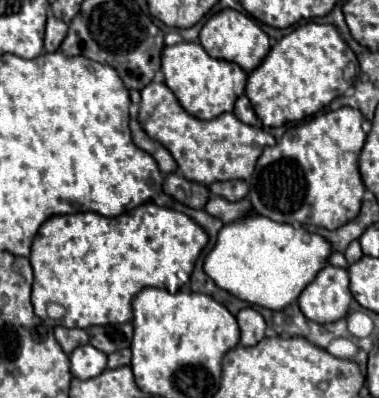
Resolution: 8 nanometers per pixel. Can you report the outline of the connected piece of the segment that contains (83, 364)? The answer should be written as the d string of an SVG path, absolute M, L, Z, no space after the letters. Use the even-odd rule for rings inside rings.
M91 344L75 348L69 360L71 360L71 374L79 380L89 380L99 376L107 366L107 356L101 350L93 348Z

